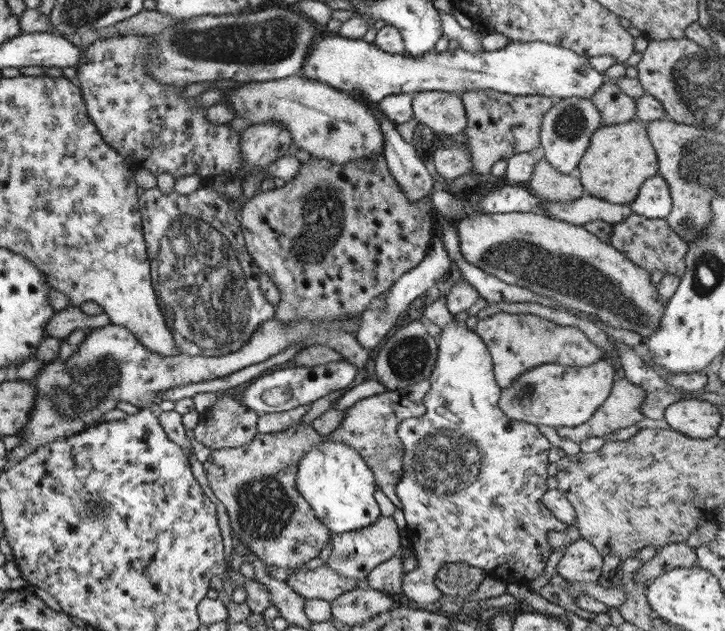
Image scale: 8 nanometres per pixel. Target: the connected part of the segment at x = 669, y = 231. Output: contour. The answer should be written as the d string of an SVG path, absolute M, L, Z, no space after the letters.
M632 213L623 221L613 224L610 246L619 250L630 262L648 271L658 270L662 274L673 274L680 279L686 272L685 254L689 244L680 238L664 218L649 219Z

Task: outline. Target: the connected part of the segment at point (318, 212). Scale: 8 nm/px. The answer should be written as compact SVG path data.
M378 155L375 161L368 159L358 159L346 164L339 165L318 157L310 157L306 163L300 163L298 172L291 181L286 181L281 188L275 188L266 192L255 194L249 200L242 203L240 212L240 226L245 238L246 248L256 264L261 268L262 273L266 273L278 287L281 300L275 306L274 320L278 320L282 326L290 328L296 322L324 322L338 320L344 316L354 316L356 313L362 313L371 307L371 301L380 294L390 291L390 287L409 270L412 270L425 256L433 242L433 230L437 224L438 216L432 206L431 196L422 199L419 203L411 203L408 195L403 188L396 182L393 174L390 172L388 161Z

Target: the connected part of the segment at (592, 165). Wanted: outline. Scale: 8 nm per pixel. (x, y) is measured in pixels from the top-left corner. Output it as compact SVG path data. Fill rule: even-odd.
M640 122L602 125L594 131L584 151L575 175L581 180L586 194L622 205L632 202L643 182L659 174L659 162L646 126Z

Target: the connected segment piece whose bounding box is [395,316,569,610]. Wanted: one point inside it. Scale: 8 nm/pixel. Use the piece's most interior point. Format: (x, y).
(473, 480)

